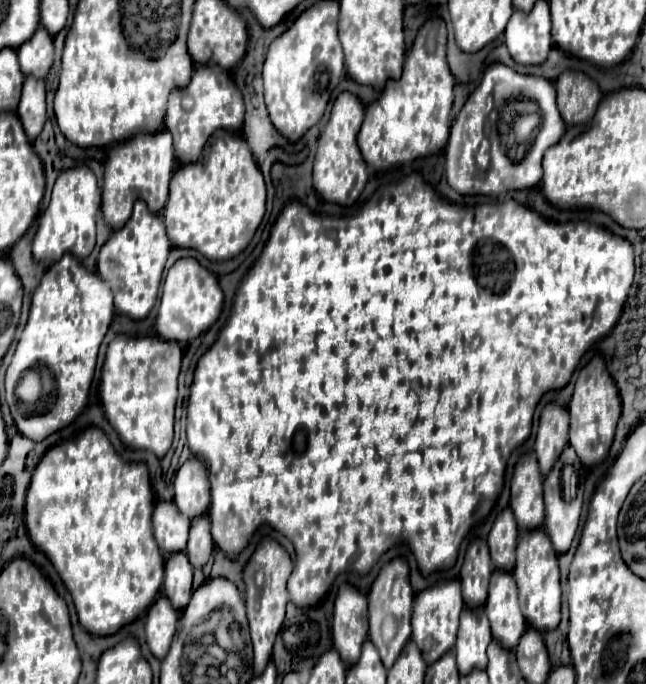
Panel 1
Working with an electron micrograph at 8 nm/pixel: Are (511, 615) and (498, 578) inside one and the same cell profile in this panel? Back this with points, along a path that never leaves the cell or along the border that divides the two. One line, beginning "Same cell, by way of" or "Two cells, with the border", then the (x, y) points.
Same cell, by way of (513, 594)

